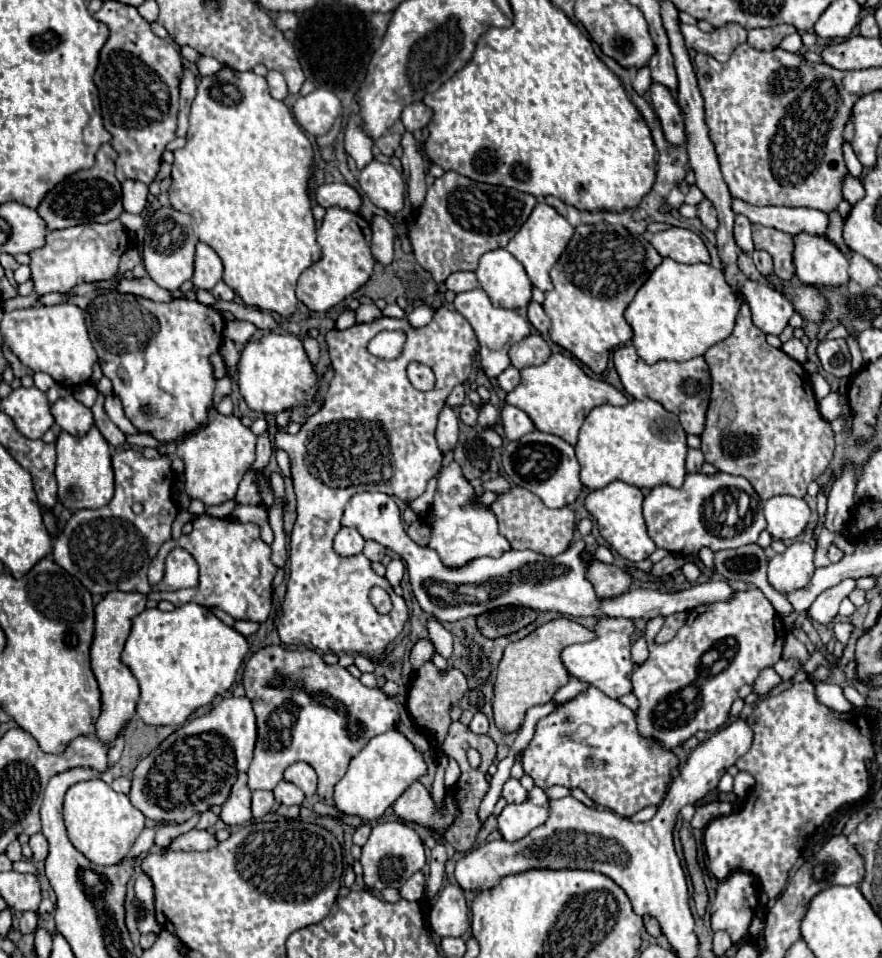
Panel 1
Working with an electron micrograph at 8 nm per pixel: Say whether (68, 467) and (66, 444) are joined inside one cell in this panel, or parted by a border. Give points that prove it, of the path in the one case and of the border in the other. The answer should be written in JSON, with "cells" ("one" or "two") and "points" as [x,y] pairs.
{"cells":"one","points":[[68,456]]}

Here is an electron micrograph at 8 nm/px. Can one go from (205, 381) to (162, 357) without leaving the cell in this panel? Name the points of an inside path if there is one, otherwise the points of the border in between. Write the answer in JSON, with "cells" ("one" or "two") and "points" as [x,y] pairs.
{"cells":"one","points":[[184,367]]}

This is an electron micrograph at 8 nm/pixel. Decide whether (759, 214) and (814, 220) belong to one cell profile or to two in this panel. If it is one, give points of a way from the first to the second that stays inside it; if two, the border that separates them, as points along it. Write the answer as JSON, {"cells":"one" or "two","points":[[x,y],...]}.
{"cells":"one","points":[[774,218]]}

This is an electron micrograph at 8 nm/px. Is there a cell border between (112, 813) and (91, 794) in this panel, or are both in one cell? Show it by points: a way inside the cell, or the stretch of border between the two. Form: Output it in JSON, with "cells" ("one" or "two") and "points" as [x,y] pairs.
{"cells":"one","points":[[102,808]]}

